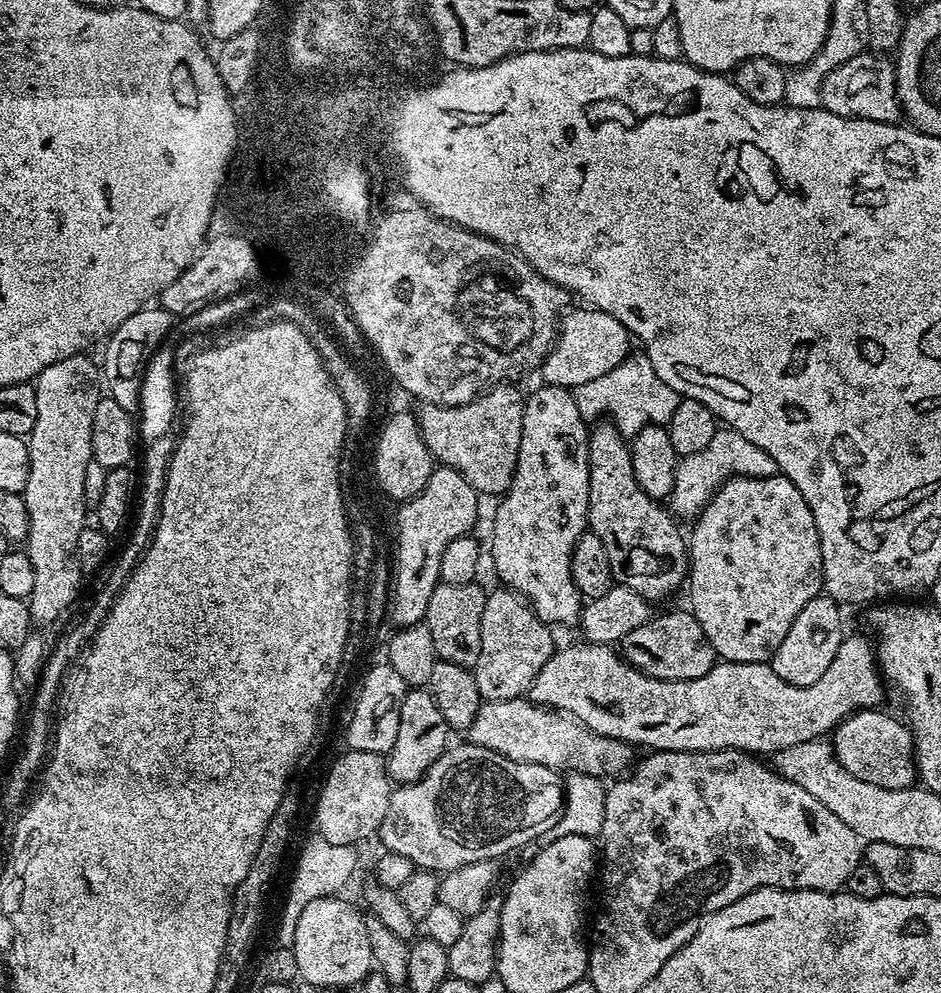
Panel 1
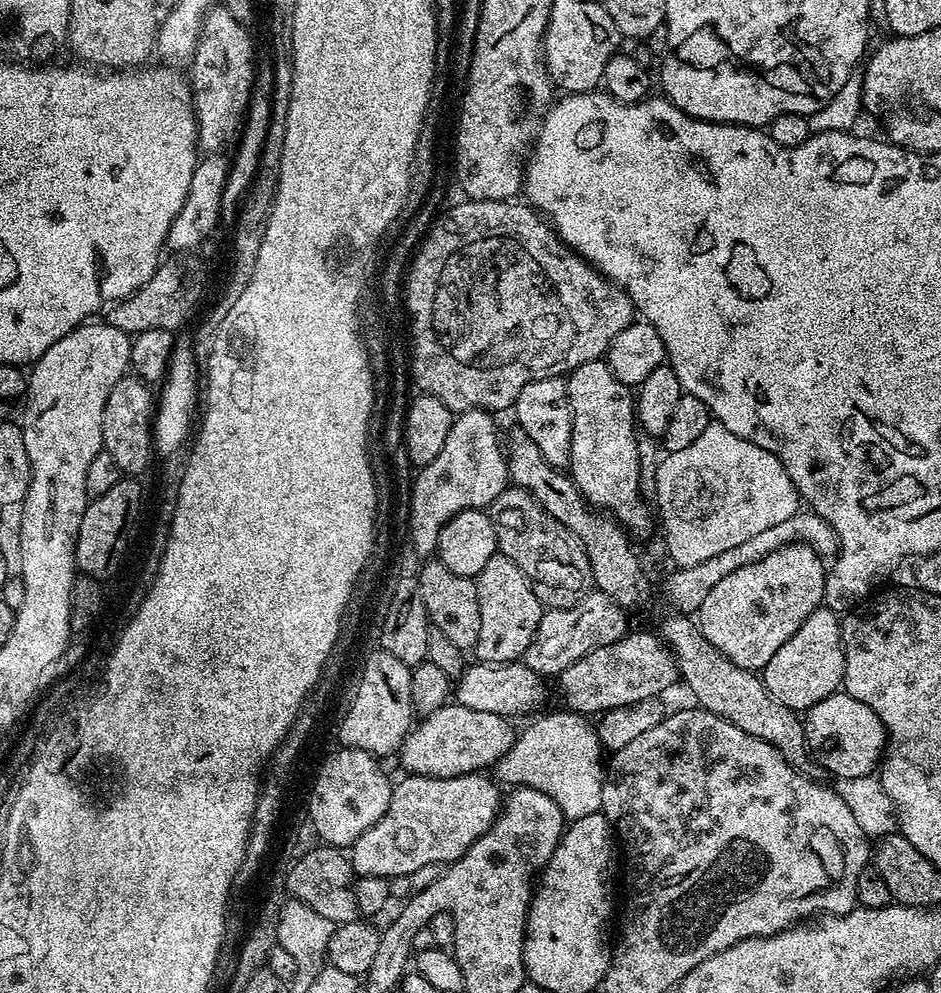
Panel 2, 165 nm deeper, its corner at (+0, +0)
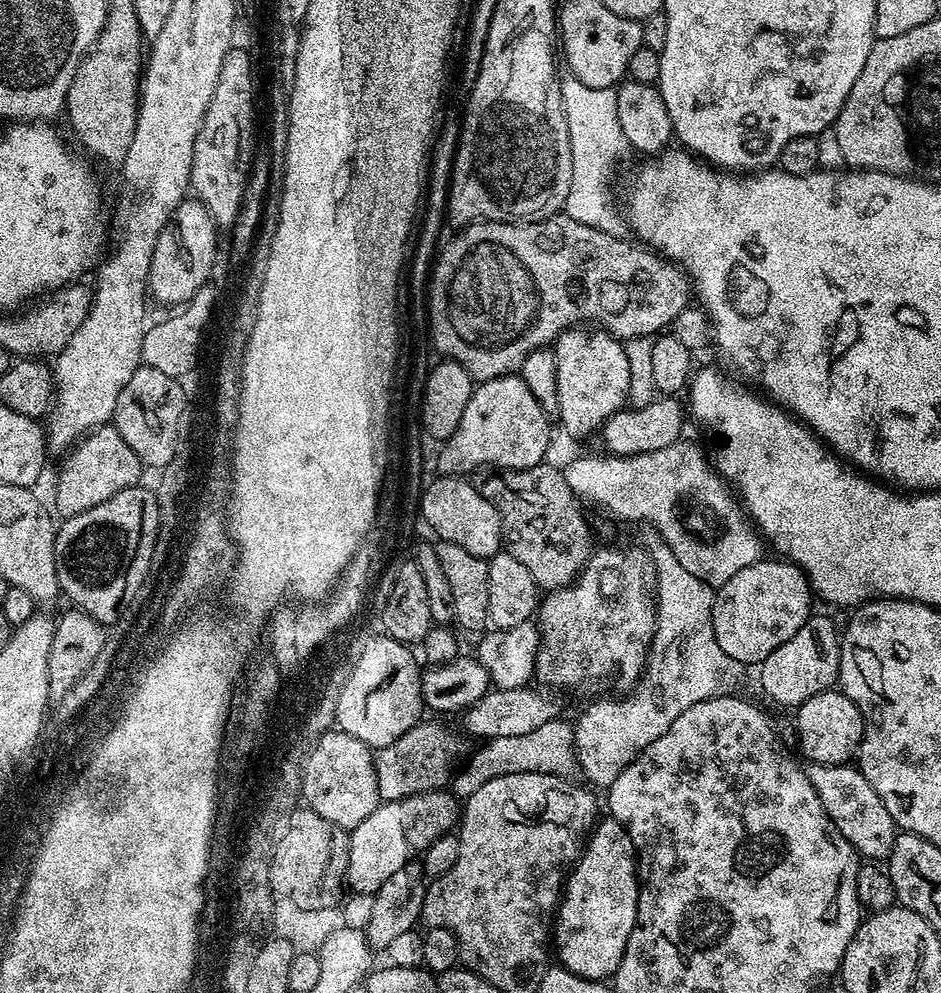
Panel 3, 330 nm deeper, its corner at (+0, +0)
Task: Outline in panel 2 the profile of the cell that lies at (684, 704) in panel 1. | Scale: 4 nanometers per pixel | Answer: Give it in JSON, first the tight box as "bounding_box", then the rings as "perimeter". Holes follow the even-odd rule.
{"bounding_box":[454,662,548,718],"perimeter":[[[472,662],[464,669],[464,673],[455,681],[454,700],[462,706],[470,706],[470,710],[486,710],[486,714],[498,714],[505,718],[524,716],[527,712],[539,713],[548,700],[548,688],[545,677],[530,670],[523,662],[510,664],[485,664]]]}

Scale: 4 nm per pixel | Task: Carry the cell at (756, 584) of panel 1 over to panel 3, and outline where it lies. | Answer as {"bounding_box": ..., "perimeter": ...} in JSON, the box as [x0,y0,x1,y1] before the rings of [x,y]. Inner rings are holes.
{"bounding_box":[712,558,814,666],"perimeter":[[[760,558],[755,564],[746,566],[724,585],[715,589],[716,601],[712,607],[714,638],[718,638],[718,646],[722,646],[722,650],[726,650],[730,658],[734,658],[739,664],[745,666],[751,666],[751,664],[758,666],[763,660],[770,658],[770,654],[778,650],[782,642],[790,642],[790,638],[794,638],[794,634],[802,630],[802,626],[814,612],[812,608],[814,593],[808,585],[808,578],[804,571],[783,559],[771,559]]]}

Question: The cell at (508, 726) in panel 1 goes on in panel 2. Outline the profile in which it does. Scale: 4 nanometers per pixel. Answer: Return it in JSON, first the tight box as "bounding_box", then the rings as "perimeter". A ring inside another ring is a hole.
{"bounding_box":[398,702,505,778],"perimeter":[[[455,702],[443,704],[434,714],[425,716],[409,732],[398,749],[400,764],[405,773],[413,776],[450,778],[471,772],[483,773],[504,757],[505,717],[486,714],[486,710],[470,710]]]}

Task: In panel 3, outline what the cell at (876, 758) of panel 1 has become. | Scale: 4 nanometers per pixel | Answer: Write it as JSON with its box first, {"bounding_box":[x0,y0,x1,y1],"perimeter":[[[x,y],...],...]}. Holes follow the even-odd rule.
{"bounding_box":[794,690,864,766],"perimeter":[[[829,690],[814,694],[814,698],[795,709],[794,716],[800,748],[809,756],[807,759],[811,763],[835,766],[849,763],[857,755],[864,737],[864,716],[843,691]]]}

